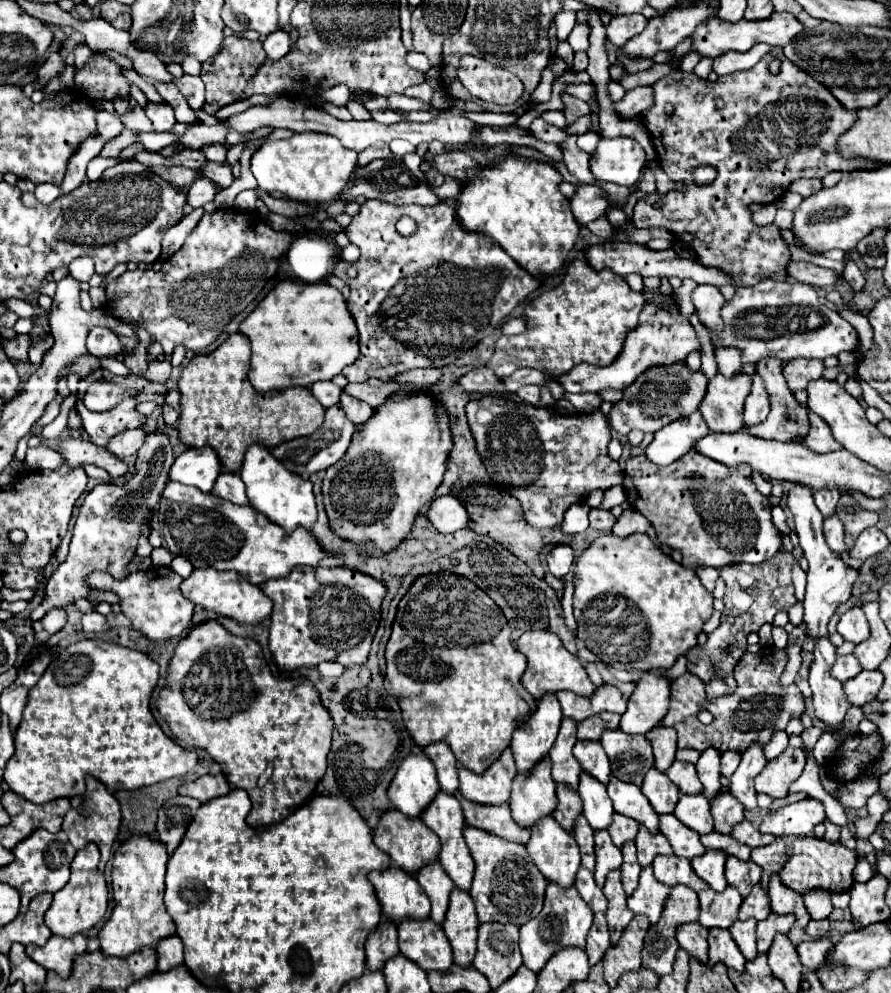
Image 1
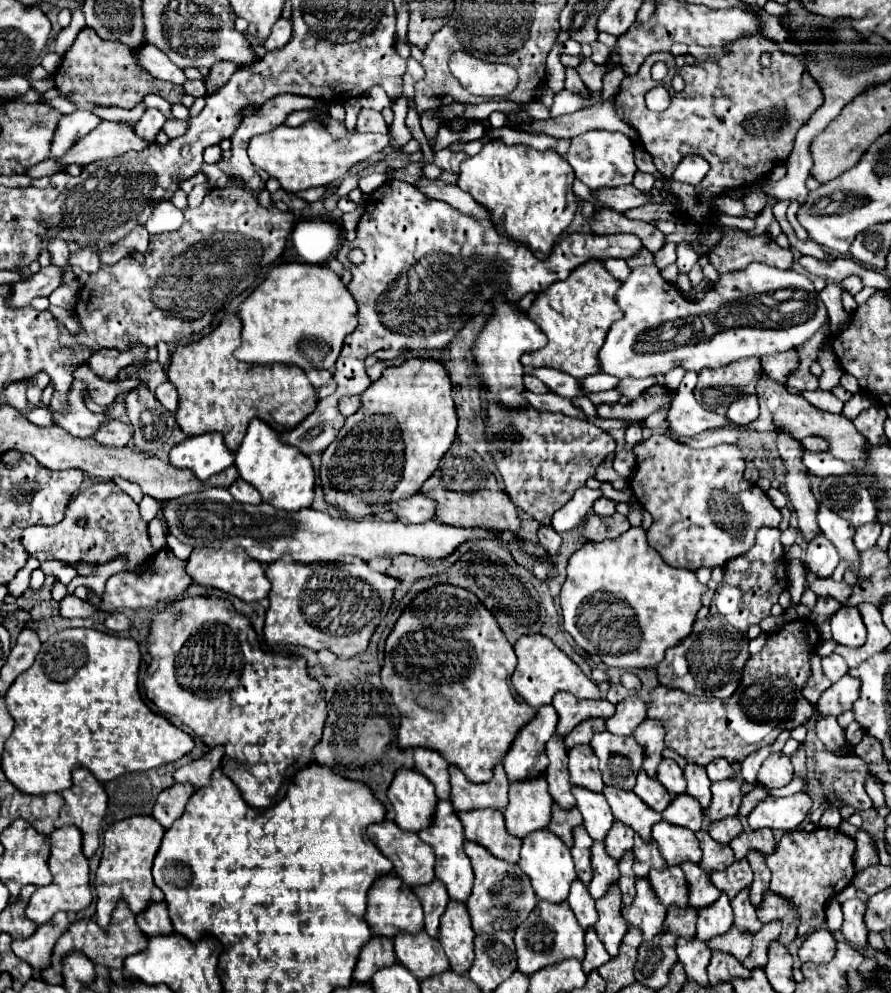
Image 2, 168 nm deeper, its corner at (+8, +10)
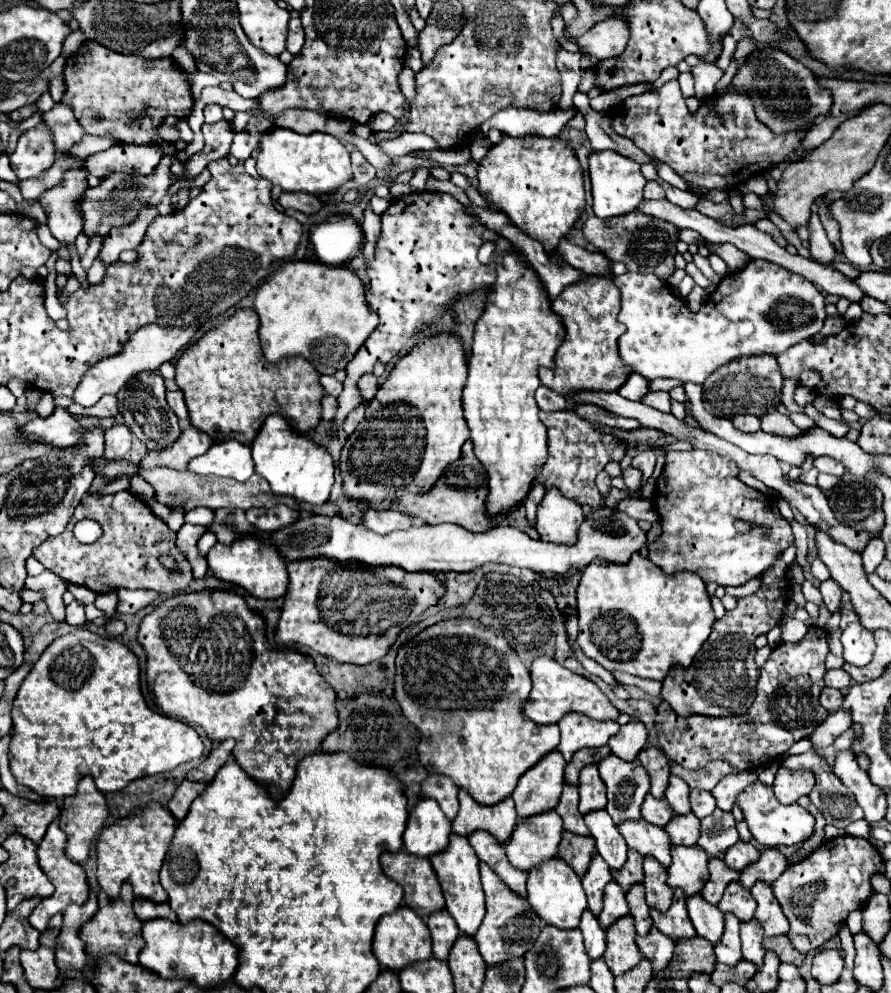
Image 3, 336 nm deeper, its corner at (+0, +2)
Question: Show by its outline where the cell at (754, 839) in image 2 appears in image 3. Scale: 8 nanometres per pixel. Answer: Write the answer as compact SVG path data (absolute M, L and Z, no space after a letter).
M770 848L766 852L760 854L760 862L754 862L752 866L748 866L742 874L740 874L740 884L744 888L752 888L756 882L768 882L772 884L784 870L788 868L788 860L786 856L776 850L776 848Z

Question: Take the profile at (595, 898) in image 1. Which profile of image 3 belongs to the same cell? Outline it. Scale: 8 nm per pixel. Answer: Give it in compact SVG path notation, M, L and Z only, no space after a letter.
M586 910L582 914L580 930L584 934L584 946L586 946L588 958L590 960L602 958L604 956L604 950L606 950L606 932L600 928L600 922L592 916L590 910Z

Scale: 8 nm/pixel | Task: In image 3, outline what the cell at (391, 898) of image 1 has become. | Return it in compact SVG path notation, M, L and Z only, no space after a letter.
M400 906L396 912L382 916L382 920L378 922L372 952L382 968L394 970L396 974L400 970L404 970L406 966L412 966L416 962L424 962L424 960L432 958L432 938L430 938L428 926L408 906Z

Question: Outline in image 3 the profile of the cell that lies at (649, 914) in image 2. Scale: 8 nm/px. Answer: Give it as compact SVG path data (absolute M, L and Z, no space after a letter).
M652 928L648 936L636 936L636 944L642 956L648 958L648 962L652 964L654 974L664 970L670 964L674 954L674 942L668 936L660 934L660 930Z

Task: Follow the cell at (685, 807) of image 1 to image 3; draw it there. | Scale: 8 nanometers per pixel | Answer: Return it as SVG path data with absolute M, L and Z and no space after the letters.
M690 812L686 816L674 816L664 828L672 846L694 846L700 836L700 820Z

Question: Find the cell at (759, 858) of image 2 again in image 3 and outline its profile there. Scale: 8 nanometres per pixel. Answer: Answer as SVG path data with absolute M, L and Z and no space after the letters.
M758 882L750 892L758 904L754 918L760 922L764 936L788 934L788 930L790 930L788 920L784 918L784 912L780 910L780 904L776 902L770 886L764 882Z

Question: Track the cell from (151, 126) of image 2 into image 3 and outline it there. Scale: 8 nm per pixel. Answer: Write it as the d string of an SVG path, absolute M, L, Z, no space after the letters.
M120 144L112 146L104 152L92 154L84 160L84 166L88 174L96 178L106 178L114 172L124 174L150 174L156 168L156 162L160 162L162 152L160 146L136 146L136 144Z

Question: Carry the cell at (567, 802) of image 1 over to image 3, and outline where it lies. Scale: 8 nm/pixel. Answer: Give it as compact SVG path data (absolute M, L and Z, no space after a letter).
M564 832L560 842L560 858L564 858L580 878L588 870L592 854L596 854L596 844L592 842L592 836L584 838Z

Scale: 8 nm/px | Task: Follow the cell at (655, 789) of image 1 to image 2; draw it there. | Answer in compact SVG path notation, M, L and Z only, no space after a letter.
M644 770L638 774L634 794L638 794L650 808L658 812L662 812L672 802L672 796L668 794L668 790L664 790L664 786L660 786L658 778L650 778Z

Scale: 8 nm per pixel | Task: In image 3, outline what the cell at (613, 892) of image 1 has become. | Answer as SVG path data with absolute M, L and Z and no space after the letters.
M624 916L608 928L604 960L614 976L620 976L640 964L642 954L636 946L636 930L632 916Z

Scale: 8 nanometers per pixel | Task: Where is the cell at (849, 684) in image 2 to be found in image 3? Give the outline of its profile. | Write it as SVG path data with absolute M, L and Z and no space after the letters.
M844 710L830 712L830 716L820 726L816 726L816 730L810 736L812 748L822 750L822 748L830 746L844 730L850 728L850 724L852 724L852 716L848 712L844 712Z

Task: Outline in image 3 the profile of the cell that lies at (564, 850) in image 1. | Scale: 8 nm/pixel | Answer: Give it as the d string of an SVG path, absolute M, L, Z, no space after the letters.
M552 858L552 860L544 862L544 866L530 870L530 874L528 874L528 902L530 902L532 910L548 926L556 926L560 930L578 928L580 914L586 910L586 894L584 894L582 882L576 876L576 872L562 858Z

